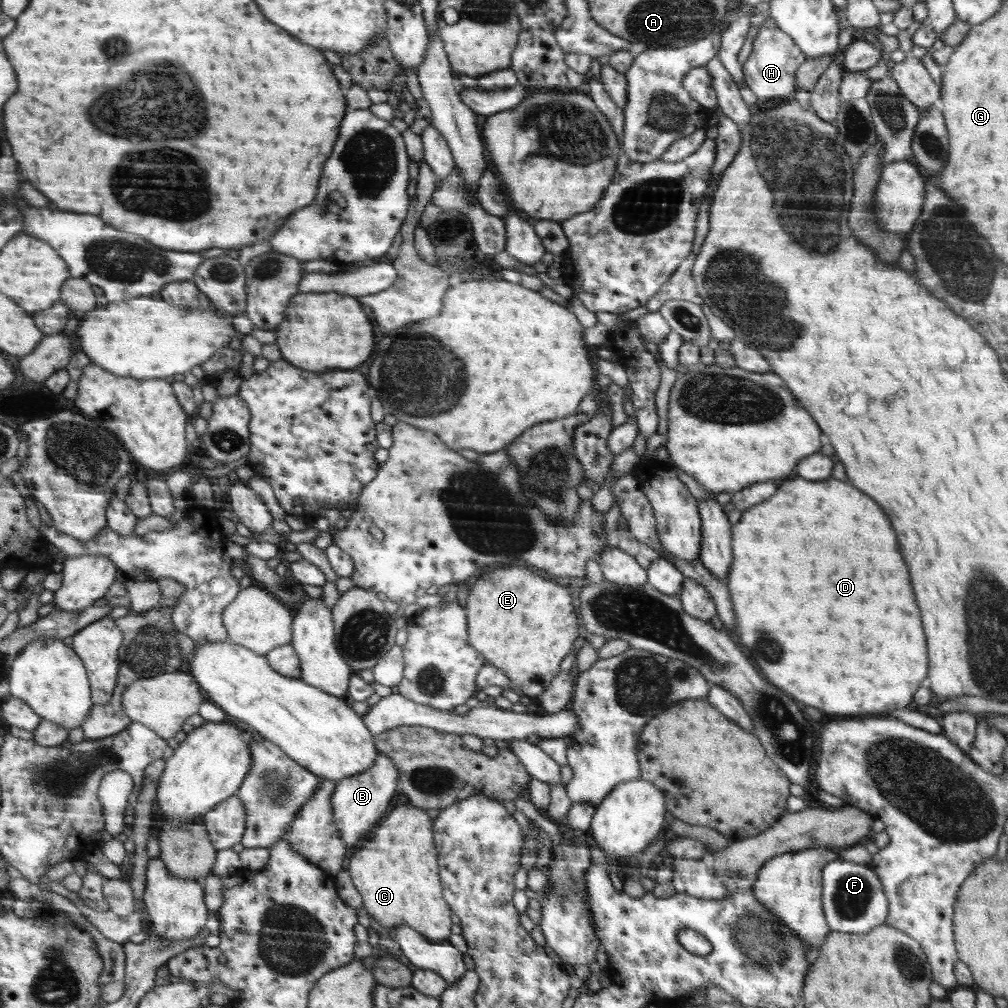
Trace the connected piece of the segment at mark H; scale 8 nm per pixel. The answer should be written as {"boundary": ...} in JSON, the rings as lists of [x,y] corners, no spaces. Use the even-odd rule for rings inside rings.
{"boundary":[[[772,19],[765,22],[753,41],[752,52],[744,64],[743,77],[746,84],[756,94],[759,102],[765,102],[772,98],[791,96],[796,89],[797,70],[808,55],[800,49],[793,47],[789,34],[777,27]]]}

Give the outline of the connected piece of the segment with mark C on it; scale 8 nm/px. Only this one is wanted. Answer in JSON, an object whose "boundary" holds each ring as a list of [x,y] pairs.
{"boundary":[[[410,802],[396,806],[374,831],[368,833],[362,846],[352,851],[345,867],[362,896],[363,908],[381,926],[392,930],[408,925],[424,937],[437,941],[450,936],[452,912],[442,897],[432,828],[433,820],[425,809]]]}

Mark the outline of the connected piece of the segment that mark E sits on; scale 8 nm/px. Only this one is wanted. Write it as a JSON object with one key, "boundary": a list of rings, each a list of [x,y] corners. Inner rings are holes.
{"boundary":[[[524,566],[495,568],[477,575],[468,594],[466,614],[470,614],[470,642],[482,650],[490,664],[508,675],[514,687],[522,689],[524,696],[533,699],[545,693],[548,684],[553,683],[552,678],[558,676],[560,662],[568,656],[574,640],[578,638],[578,620],[566,583],[561,584],[554,578],[547,578]]]}

